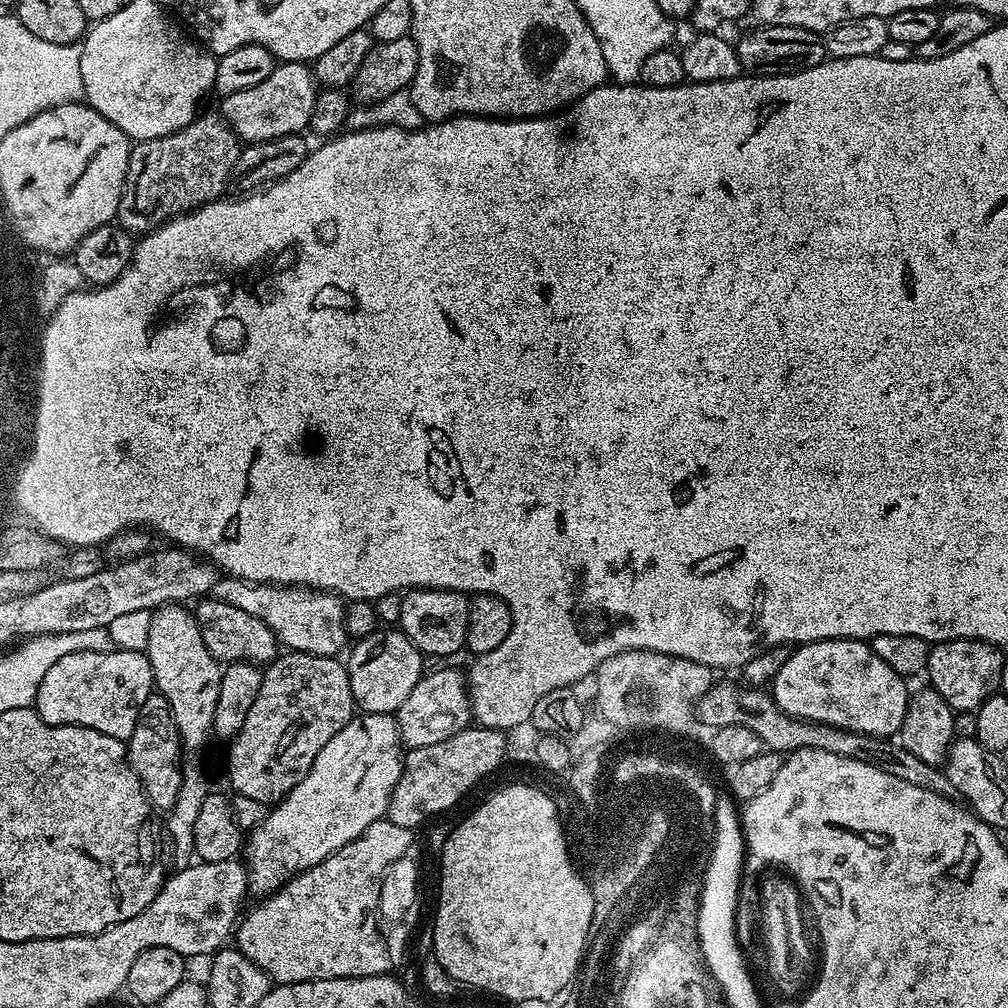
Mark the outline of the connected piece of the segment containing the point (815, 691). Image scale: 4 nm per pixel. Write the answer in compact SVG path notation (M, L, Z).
M819 640L818 642L810 642L809 644L801 644L793 647L789 651L786 662L776 672L770 685L772 697L776 699L776 705L786 714L790 714L799 720L811 720L813 724L829 724L835 728L845 728L848 732L856 732L860 736L879 736L881 738L892 738L897 735L902 726L902 722L906 718L906 710L908 709L908 701L910 699L910 688L907 688L905 677L899 676L894 670L890 670L890 666L886 666L886 662L882 662L882 658L878 658L878 654L874 654L871 643L862 640Z

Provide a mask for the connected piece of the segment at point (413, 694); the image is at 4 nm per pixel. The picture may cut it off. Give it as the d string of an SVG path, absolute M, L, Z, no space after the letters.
M452 667L438 674L421 676L418 686L410 690L410 698L394 713L400 731L400 742L405 749L434 746L434 742L446 742L463 728L469 727L472 715L472 701L468 694L466 676L459 667Z

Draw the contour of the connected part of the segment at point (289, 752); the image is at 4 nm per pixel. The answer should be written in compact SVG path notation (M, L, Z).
M288 650L269 663L263 674L262 690L258 690L258 698L254 698L250 714L246 714L242 728L227 745L228 780L235 795L254 798L254 802L262 802L265 806L275 806L290 794L290 790L294 790L294 786L298 786L298 782L302 782L302 778L306 778L322 746L326 746L338 730L352 721L354 705L347 667L335 656L315 656Z

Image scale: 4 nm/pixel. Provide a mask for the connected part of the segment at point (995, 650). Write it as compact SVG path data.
M947 640L930 647L927 683L949 704L953 713L975 712L986 698L997 695L1006 660L999 647L981 640Z

